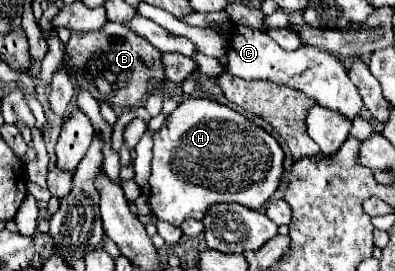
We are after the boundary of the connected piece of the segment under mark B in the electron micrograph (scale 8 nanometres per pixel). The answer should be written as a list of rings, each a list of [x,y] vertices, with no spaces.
[[[106,22],[94,32],[72,32],[66,54],[74,68],[74,84],[88,90],[98,102],[106,102],[110,106],[136,108],[146,98],[148,78],[166,82],[160,52],[118,22]]]

